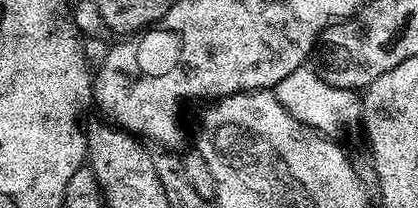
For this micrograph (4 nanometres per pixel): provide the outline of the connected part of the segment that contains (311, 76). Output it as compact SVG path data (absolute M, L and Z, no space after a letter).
M310 65L297 67L284 81L280 81L272 88L274 96L300 121L305 127L312 127L315 131L327 137L346 135L355 126L359 126L362 118L362 100L357 90L348 87L338 87L334 82L326 79L321 70L313 71Z

